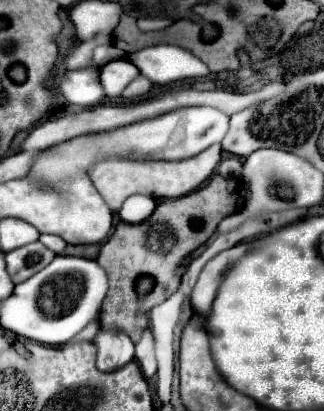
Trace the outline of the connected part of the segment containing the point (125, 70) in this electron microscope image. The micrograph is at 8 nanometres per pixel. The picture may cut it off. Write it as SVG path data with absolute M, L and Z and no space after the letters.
M128 59L110 61L100 69L100 81L108 97L120 97L126 85L136 79L136 75L140 75L140 71Z

